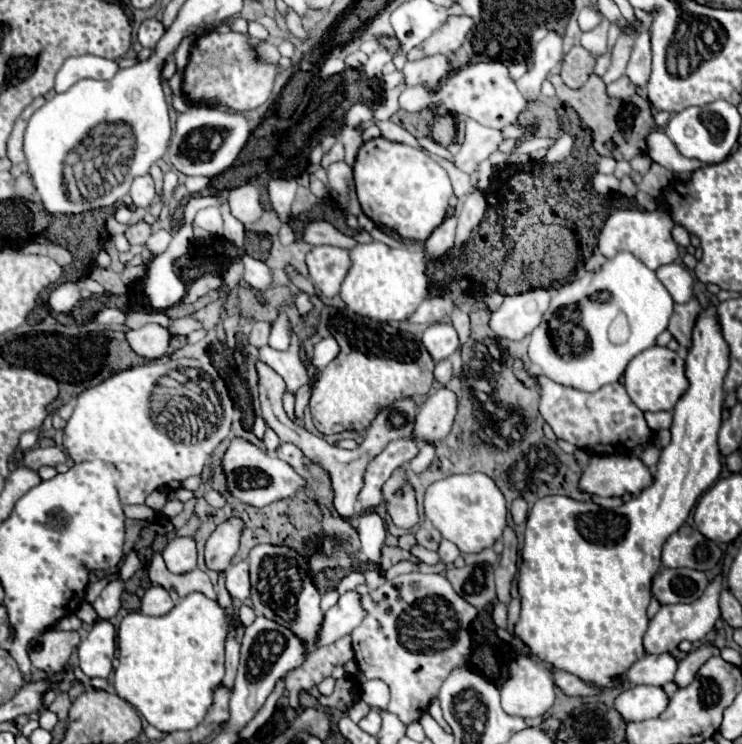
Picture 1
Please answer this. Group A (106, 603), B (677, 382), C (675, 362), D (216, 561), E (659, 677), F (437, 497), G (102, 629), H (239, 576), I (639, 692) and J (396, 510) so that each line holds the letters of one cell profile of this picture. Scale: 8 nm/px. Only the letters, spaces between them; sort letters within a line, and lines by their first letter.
A
B C
D
E
F
G
H
I
J

